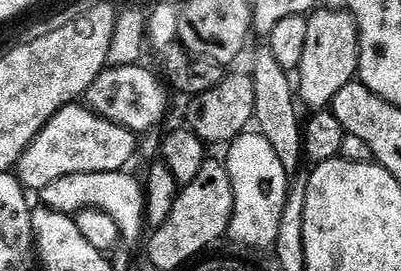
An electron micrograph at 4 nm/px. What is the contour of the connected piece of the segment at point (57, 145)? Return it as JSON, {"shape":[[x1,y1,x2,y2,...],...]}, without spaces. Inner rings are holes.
{"shape":[[79,102,66,104,21,154,17,179,24,189,38,190,65,174,122,172,135,156,135,140,136,133,101,118,92,108]]}

